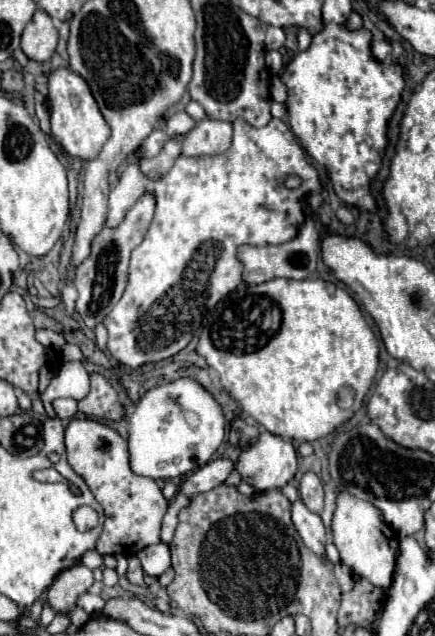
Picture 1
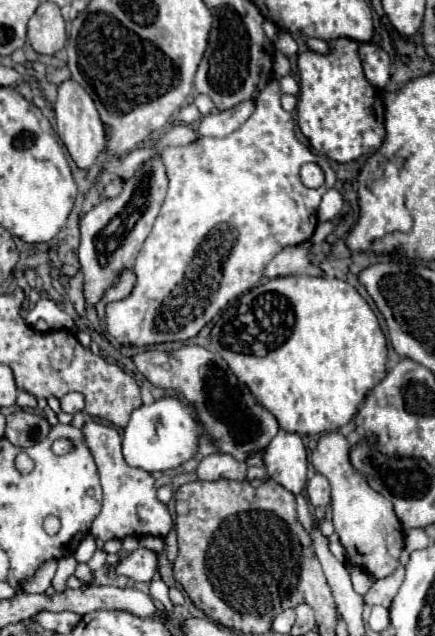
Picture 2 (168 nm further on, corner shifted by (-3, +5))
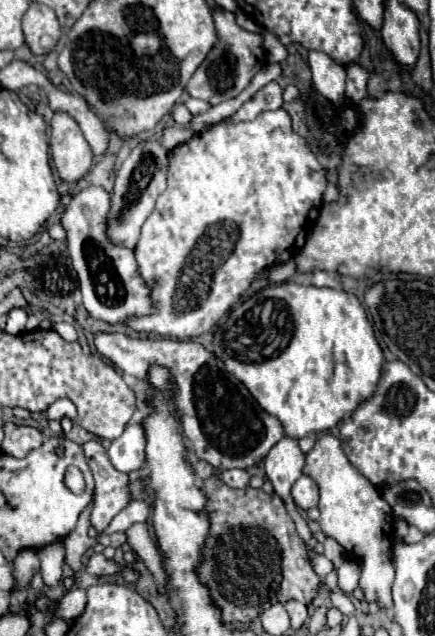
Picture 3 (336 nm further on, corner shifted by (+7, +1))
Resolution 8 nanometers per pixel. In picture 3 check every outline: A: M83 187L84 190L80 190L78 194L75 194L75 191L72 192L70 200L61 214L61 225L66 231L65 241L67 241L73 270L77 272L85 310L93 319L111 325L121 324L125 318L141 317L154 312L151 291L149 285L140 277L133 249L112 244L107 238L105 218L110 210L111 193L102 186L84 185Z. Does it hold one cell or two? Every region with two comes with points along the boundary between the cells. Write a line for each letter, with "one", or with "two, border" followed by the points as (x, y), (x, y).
A: one

